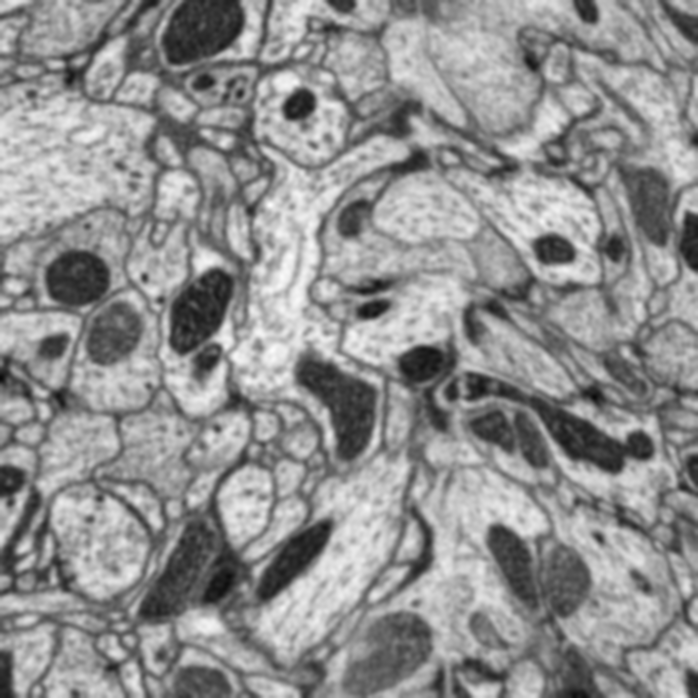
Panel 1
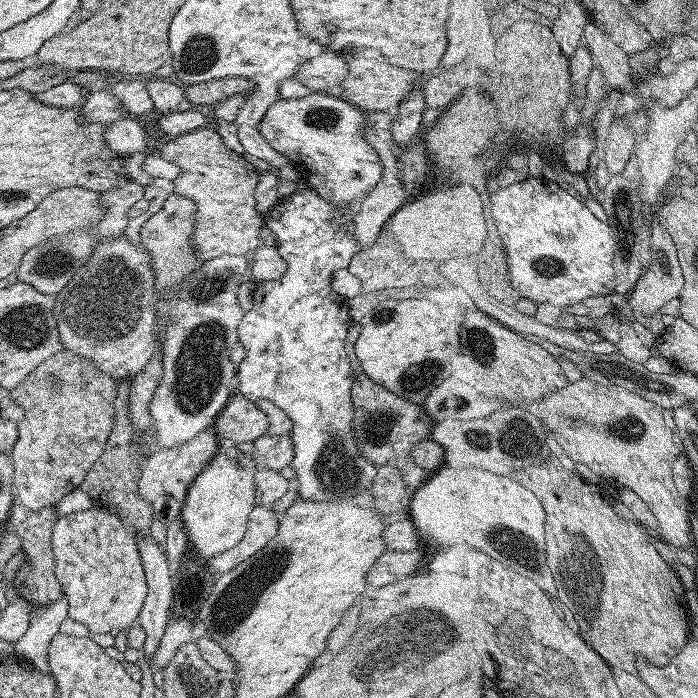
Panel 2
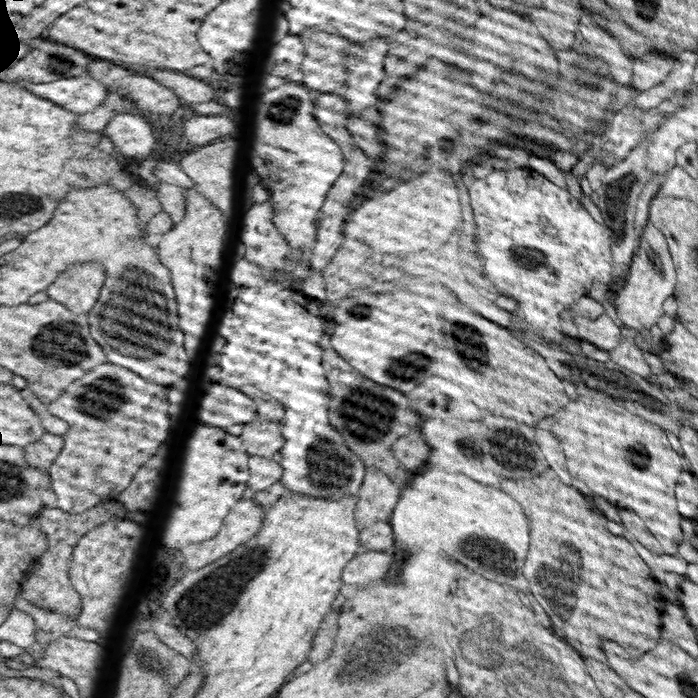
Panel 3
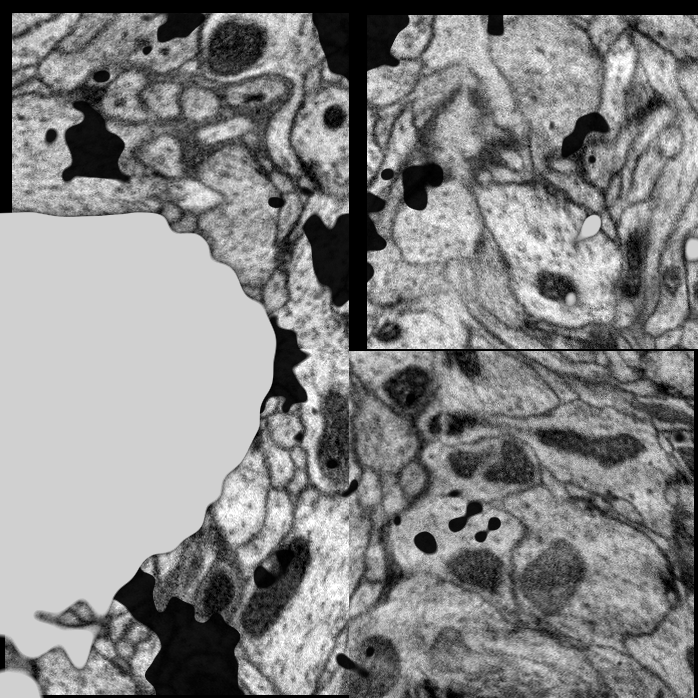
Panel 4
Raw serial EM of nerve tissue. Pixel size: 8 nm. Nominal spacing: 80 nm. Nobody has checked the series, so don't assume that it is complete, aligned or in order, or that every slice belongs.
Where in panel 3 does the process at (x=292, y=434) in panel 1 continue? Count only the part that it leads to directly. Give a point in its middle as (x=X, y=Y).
(x=260, y=439)

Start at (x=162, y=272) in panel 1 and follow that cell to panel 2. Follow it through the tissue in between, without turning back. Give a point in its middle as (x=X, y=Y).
(x=216, y=177)

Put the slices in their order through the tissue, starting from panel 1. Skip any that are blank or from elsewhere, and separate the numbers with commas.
1, 4, 2, 3

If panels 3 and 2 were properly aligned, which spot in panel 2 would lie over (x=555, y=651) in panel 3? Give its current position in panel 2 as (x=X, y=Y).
(x=586, y=657)

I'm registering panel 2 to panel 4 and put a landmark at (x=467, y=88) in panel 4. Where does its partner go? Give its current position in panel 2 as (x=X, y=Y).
(x=474, y=94)

